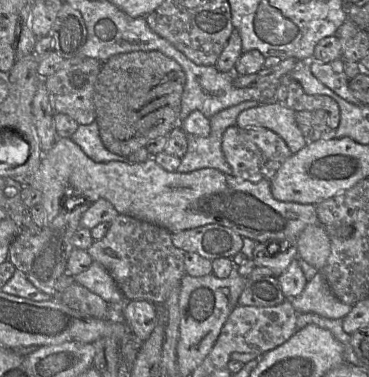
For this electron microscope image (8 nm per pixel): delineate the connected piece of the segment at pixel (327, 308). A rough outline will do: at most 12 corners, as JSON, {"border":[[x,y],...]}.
{"border":[[317,273],[303,292],[286,298],[298,313],[343,319],[352,305],[340,301]]}

